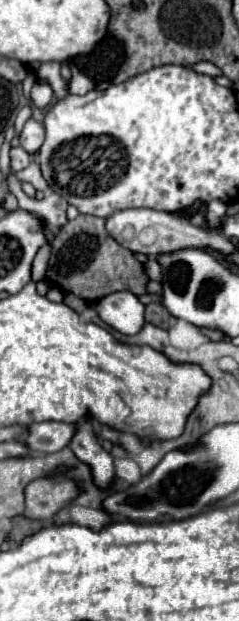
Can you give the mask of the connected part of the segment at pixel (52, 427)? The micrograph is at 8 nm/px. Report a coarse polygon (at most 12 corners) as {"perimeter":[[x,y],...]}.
{"perimeter":[[55,421],[27,427],[25,443],[39,453],[57,453],[77,427]]}

